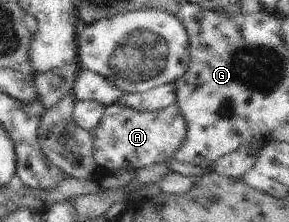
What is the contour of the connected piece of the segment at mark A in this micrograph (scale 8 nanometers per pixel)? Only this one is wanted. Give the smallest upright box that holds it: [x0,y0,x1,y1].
[93,103,187,173]

